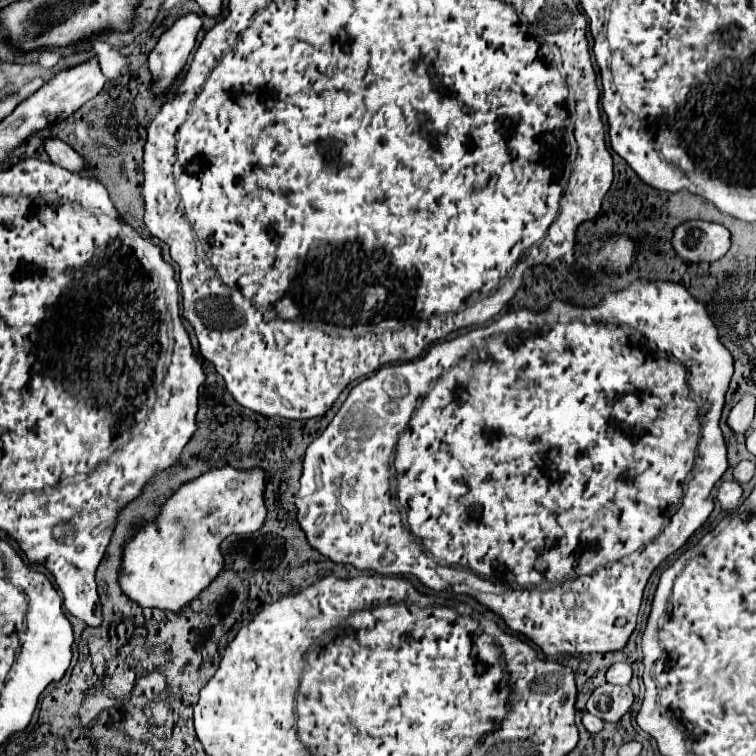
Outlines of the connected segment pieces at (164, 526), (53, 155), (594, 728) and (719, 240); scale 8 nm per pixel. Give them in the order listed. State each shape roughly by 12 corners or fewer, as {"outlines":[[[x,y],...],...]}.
{"outlines":[[[223,466],[171,496],[125,546],[119,584],[181,610],[219,544],[265,522],[265,474]],[[45,138],[53,164],[83,170],[83,158],[59,138]],[[583,714],[581,722],[587,732],[603,730],[603,722],[597,716]],[[681,222],[671,244],[689,262],[713,262],[731,246],[729,230]]]}

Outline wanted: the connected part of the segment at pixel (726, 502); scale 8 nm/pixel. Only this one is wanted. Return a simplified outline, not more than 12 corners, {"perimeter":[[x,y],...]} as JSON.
{"perimeter":[[723,482],[717,500],[723,510],[735,510],[743,496],[739,482]]}

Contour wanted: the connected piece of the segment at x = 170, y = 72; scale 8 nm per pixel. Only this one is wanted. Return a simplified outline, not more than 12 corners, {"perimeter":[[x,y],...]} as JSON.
{"perimeter":[[183,14],[149,54],[153,90],[167,92],[179,78],[201,30]]}

